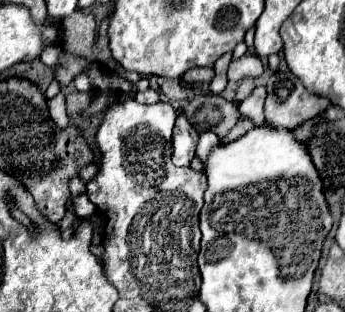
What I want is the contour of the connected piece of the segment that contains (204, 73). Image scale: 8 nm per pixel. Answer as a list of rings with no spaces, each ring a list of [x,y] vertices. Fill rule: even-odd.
[[[191,68],[181,76],[181,80],[187,82],[187,84],[211,82],[211,78],[213,78],[213,68]]]

